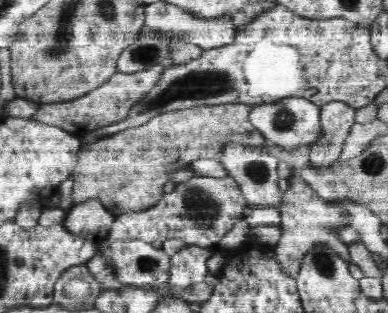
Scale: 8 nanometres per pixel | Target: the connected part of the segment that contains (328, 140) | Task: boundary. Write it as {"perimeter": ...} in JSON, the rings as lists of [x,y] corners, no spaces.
{"perimeter":[[[329,101],[320,107],[321,139],[309,147],[314,165],[328,165],[341,155],[346,137],[356,122],[355,111],[342,101]]]}

